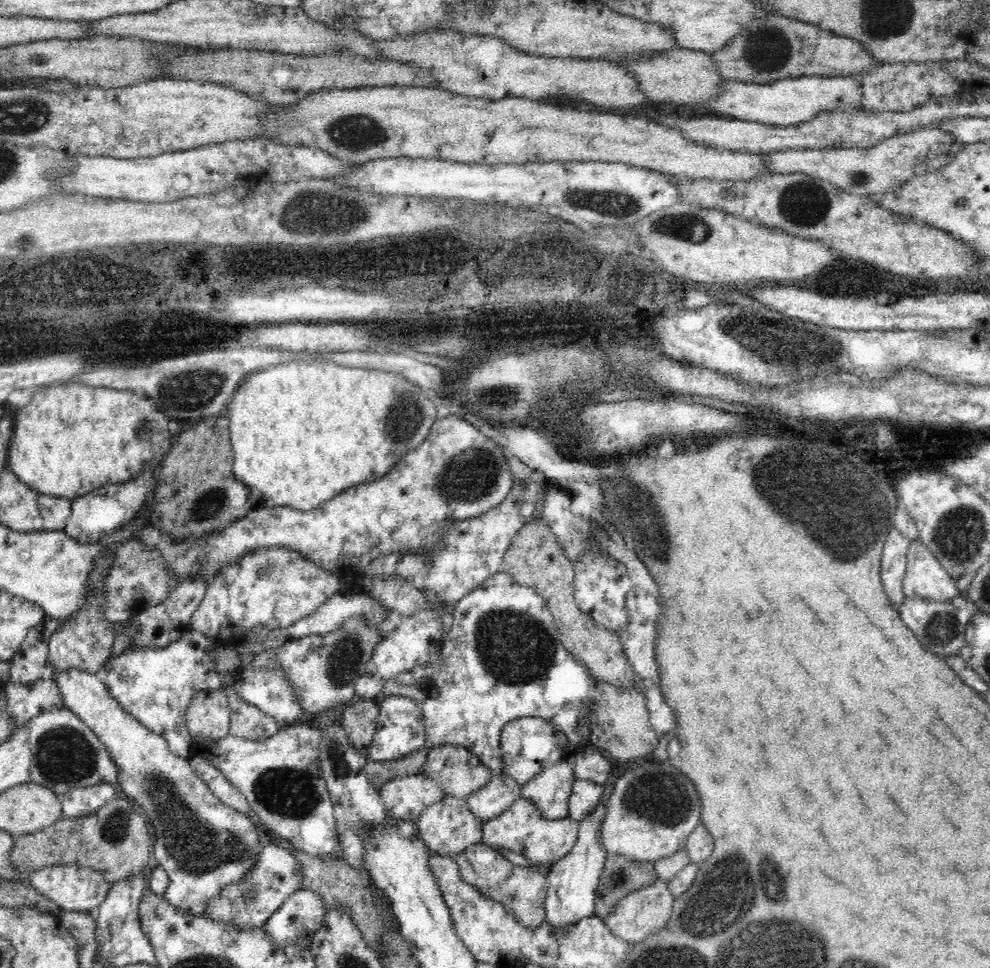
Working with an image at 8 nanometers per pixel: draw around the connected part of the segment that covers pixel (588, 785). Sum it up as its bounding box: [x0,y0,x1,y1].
[570,779,606,821]

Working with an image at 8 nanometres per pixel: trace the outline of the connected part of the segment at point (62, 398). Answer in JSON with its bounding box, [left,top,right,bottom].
[6,383,169,499]

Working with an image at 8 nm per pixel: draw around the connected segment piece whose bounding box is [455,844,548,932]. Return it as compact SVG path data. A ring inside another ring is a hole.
M486 844L472 846L464 854L455 858L460 877L466 884L476 889L482 897L501 902L512 911L517 922L525 929L535 932L546 923L545 902L548 896L548 876L541 875L534 869L523 869L501 858L494 848Z

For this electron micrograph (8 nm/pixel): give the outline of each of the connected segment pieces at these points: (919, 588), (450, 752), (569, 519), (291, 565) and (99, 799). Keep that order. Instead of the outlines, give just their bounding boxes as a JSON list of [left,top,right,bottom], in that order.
[[903,541,963,599],[421,745,492,799],[538,486,598,558],[190,549,341,642],[61,783,117,817]]

